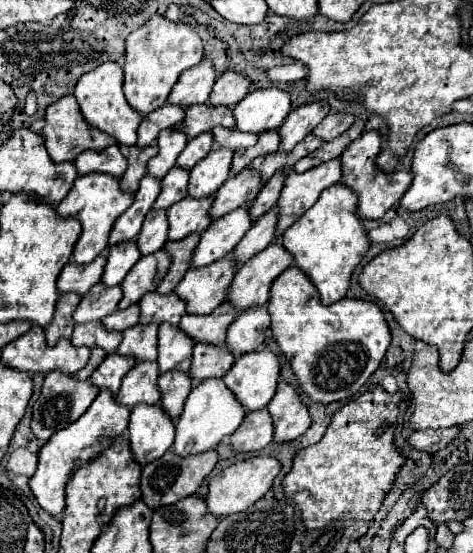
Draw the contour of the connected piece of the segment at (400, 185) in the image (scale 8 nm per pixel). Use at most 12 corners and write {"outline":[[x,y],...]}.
{"outline":[[361,133],[341,155],[359,217],[381,219],[405,195],[407,171],[381,171],[383,137]]}

